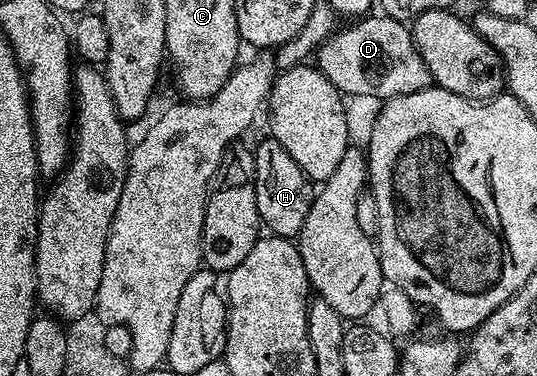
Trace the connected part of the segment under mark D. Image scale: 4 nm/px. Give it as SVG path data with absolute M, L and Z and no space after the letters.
M362 16L357 19L355 26L350 26L347 30L339 29L327 38L316 51L316 68L327 78L333 86L338 89L338 93L343 96L355 94L358 98L378 98L385 100L404 96L412 92L427 90L432 85L432 79L420 52L414 43L414 35L411 27L405 22L395 18L385 16Z

